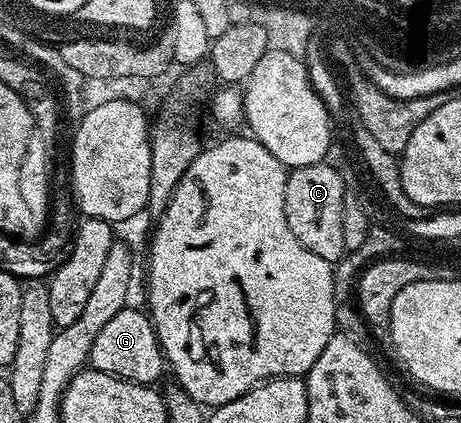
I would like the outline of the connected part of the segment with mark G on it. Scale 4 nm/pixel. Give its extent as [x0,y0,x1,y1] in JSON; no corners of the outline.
[89,306,165,385]

